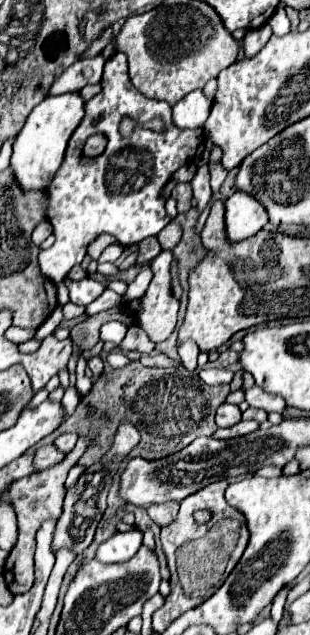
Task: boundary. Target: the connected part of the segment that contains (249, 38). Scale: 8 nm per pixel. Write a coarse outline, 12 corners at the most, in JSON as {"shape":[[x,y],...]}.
{"shape":[[268,24],[248,30],[244,36],[246,56],[266,46],[272,30]]}

